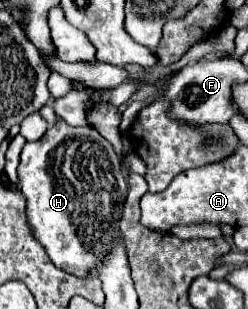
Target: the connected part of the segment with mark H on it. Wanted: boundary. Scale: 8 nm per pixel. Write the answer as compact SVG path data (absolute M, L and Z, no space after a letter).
M58 120L46 130L42 140L26 142L26 146L22 148L18 178L20 192L27 199L27 222L34 236L46 248L54 266L74 276L96 274L98 264L112 250L112 242L118 236L120 218L128 194L128 182L122 174L120 158L118 154L114 154L112 144L106 138L102 138L94 128L70 126Z

